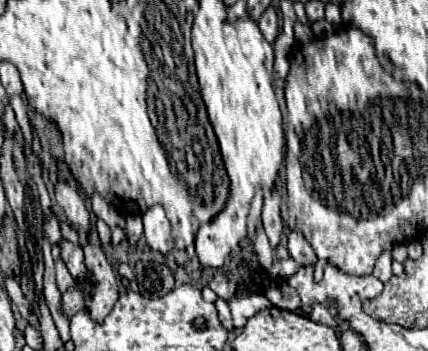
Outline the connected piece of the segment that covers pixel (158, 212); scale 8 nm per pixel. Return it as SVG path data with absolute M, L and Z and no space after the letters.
M151 206L143 214L143 228L145 228L145 238L151 250L157 250L161 254L171 252L173 248L173 238L171 238L171 224L165 216L163 206Z

